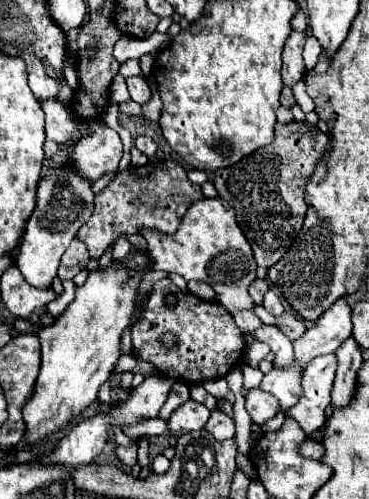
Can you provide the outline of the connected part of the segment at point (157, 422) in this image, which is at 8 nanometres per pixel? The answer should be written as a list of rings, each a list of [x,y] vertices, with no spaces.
[[[156,417],[145,420],[139,424],[129,426],[125,428],[123,432],[131,437],[141,437],[145,434],[158,436],[169,432],[168,421],[163,420],[160,417]]]

